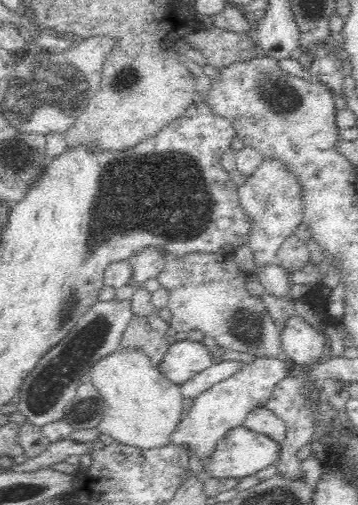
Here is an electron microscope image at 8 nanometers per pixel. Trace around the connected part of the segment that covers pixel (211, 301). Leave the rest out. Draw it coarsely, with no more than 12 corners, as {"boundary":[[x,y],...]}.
{"boundary":[[232,254],[167,255],[170,328],[290,364]]}

